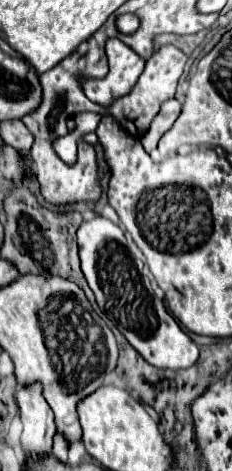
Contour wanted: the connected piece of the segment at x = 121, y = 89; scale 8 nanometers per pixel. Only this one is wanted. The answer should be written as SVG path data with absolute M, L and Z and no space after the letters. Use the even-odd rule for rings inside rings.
M110 38L106 42L110 72L104 79L81 78L84 94L102 106L108 106L118 96L124 96L130 92L130 88L136 84L138 76L144 70L144 58L138 56L134 50L130 50L124 42Z

